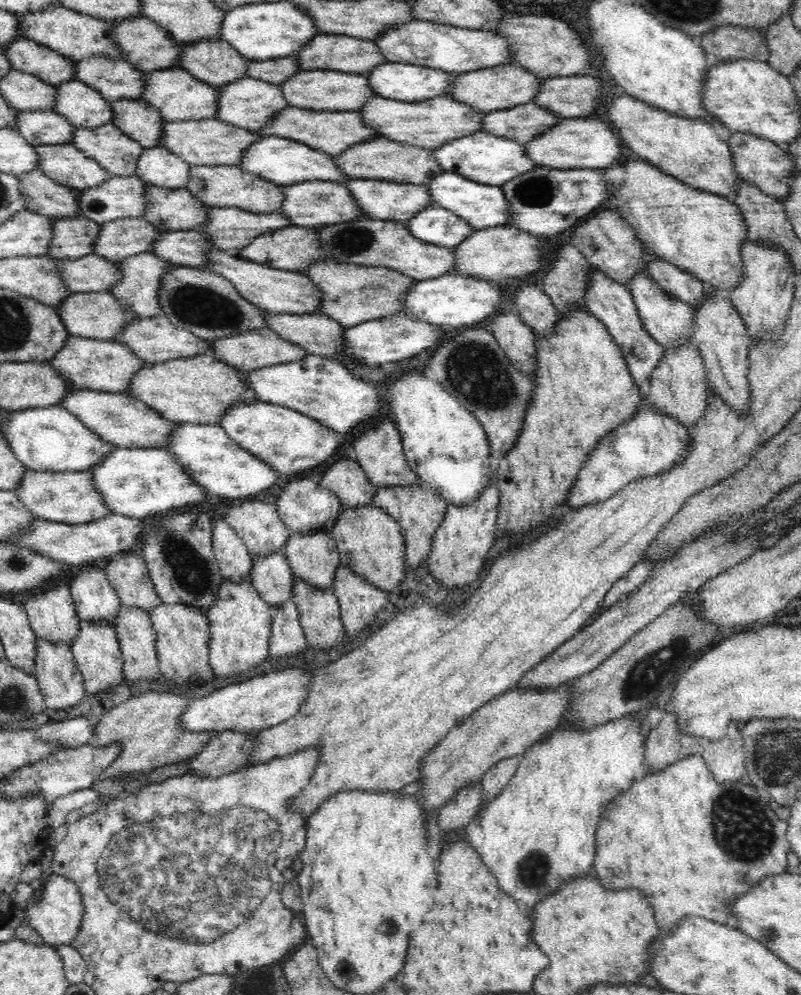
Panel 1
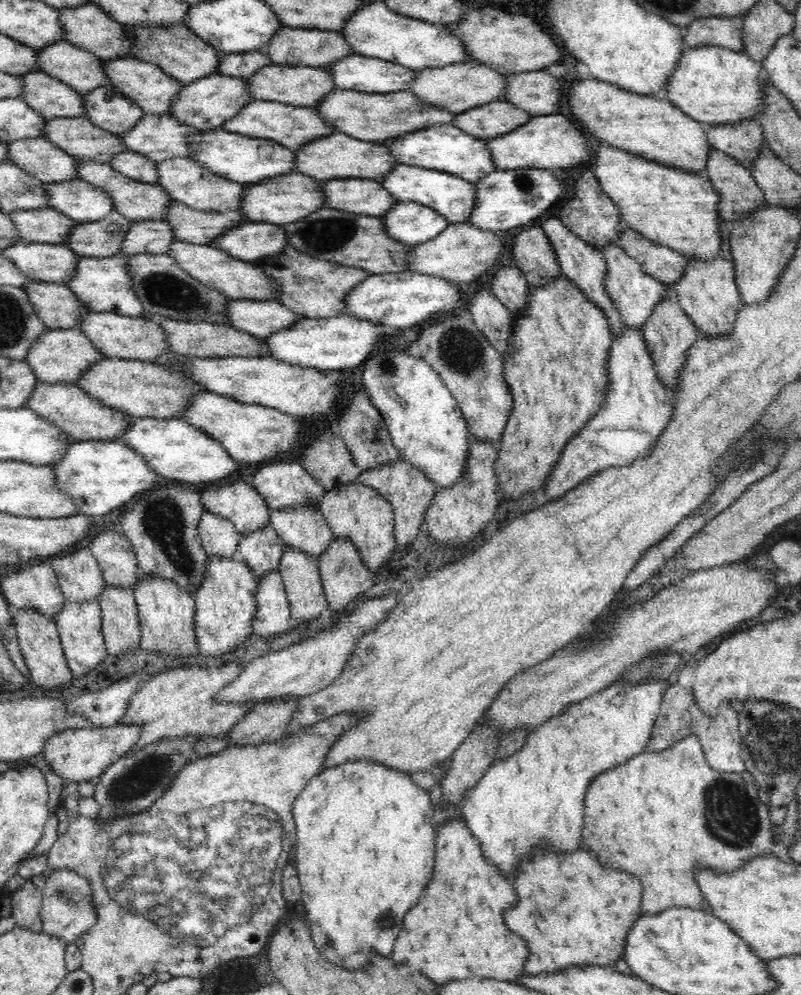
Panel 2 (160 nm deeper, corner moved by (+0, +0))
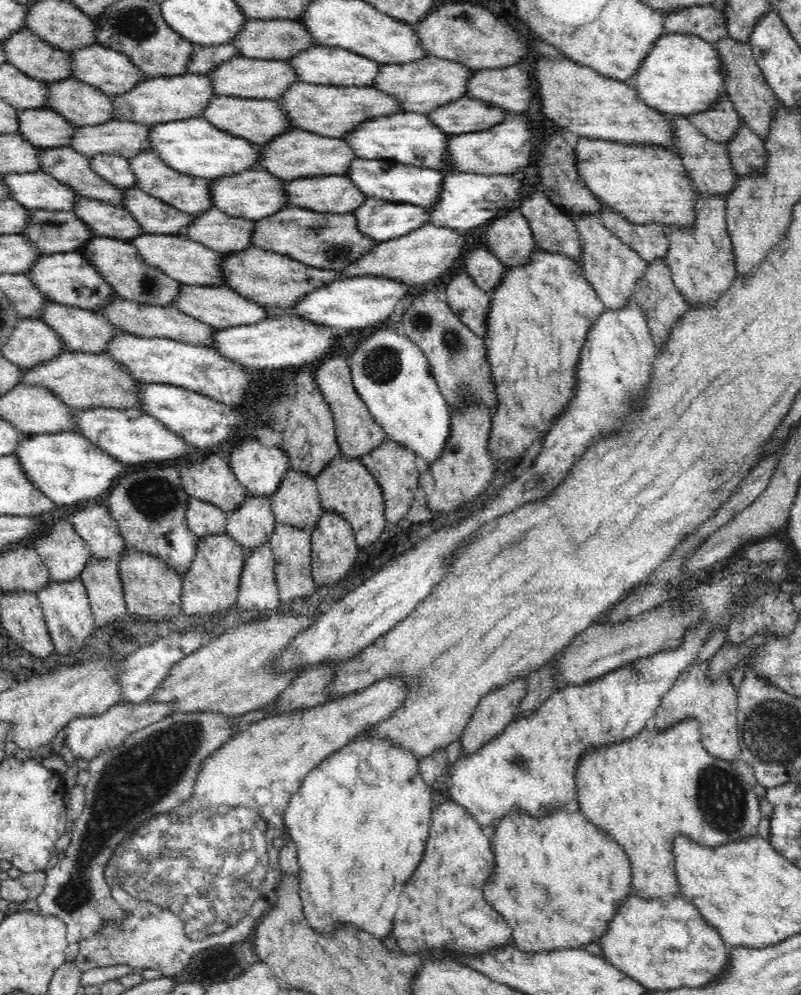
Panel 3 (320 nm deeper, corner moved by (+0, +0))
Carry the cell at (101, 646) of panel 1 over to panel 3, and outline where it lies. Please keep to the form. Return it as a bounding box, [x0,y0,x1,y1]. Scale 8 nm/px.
[37,579,95,654]

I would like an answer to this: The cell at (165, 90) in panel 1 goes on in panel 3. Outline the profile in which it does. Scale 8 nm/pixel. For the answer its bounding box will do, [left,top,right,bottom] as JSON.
[68,43,148,96]

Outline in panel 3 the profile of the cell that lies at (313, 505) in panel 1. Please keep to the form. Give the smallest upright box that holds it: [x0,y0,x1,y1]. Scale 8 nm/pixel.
[226,434,292,498]

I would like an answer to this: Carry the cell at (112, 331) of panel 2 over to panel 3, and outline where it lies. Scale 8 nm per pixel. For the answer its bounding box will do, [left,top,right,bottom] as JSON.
[41,301,118,353]

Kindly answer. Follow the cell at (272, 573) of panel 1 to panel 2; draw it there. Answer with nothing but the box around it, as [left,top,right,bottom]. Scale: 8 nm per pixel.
[237,524,283,580]

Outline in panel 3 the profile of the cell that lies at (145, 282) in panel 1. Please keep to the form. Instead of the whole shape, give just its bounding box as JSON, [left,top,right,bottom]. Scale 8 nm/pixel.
[27,250,118,310]

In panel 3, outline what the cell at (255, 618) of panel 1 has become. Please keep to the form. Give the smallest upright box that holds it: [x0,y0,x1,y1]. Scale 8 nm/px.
[182,532,245,619]

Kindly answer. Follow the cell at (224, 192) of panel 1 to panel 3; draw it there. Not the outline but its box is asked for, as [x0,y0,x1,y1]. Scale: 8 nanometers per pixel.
[128,152,214,215]

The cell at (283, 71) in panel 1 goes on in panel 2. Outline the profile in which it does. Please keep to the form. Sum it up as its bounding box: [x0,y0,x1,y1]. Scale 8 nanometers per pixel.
[217,50,273,78]

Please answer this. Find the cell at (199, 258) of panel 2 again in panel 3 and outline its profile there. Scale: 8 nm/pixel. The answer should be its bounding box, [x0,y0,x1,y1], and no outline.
[129,233,225,286]

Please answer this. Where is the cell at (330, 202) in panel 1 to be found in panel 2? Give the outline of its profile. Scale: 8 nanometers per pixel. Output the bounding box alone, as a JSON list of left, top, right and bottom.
[238,172,326,226]

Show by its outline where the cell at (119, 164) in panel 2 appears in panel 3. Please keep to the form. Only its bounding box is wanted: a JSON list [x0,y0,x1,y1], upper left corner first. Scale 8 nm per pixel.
[91,154,135,188]

